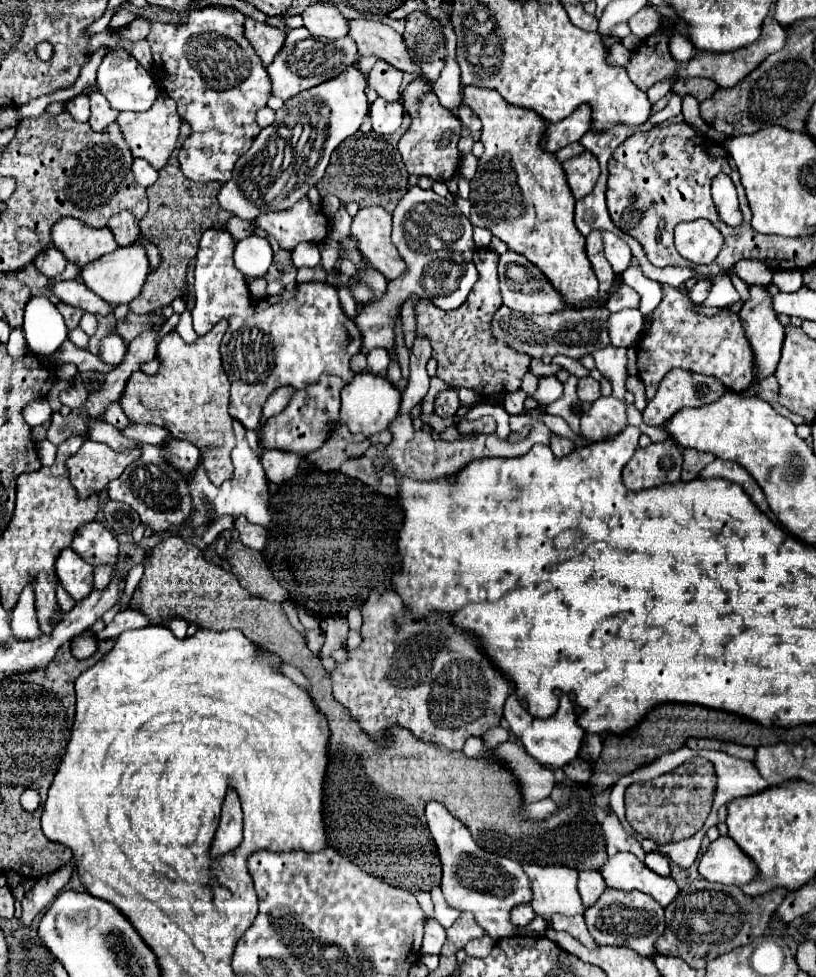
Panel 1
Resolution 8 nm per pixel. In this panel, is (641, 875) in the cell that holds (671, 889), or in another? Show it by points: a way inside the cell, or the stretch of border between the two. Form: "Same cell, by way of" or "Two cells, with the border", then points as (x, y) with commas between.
Same cell, by way of (656, 886)

